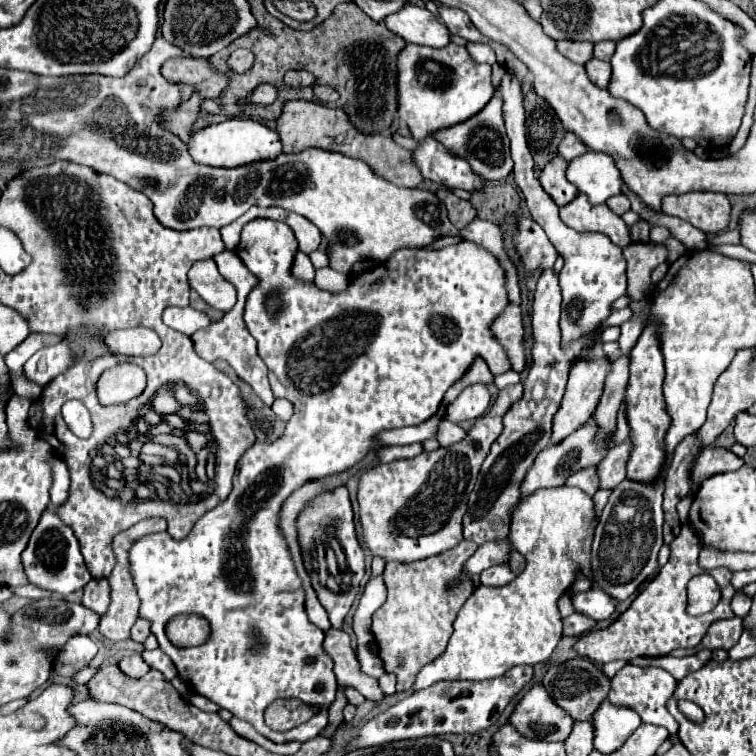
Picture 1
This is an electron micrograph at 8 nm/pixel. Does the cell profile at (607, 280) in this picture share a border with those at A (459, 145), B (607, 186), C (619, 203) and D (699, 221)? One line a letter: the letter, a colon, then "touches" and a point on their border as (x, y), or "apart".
A: touches (506, 131)
B: apart
C: apart
D: apart

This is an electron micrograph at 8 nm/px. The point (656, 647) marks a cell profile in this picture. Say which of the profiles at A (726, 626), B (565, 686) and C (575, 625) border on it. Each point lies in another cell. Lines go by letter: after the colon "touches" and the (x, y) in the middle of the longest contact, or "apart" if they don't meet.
A: touches (702, 637)
B: touches (591, 659)
C: touches (587, 632)

